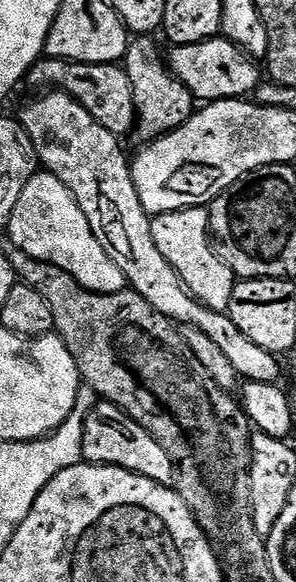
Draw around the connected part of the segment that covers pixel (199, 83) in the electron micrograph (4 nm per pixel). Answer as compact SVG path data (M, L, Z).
M216 37L193 45L172 46L169 66L171 74L181 80L185 89L199 101L242 99L250 96L261 82L261 67L228 39Z

